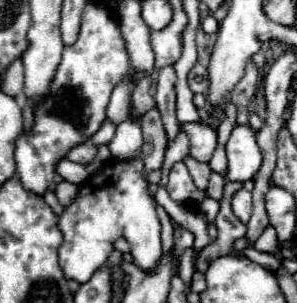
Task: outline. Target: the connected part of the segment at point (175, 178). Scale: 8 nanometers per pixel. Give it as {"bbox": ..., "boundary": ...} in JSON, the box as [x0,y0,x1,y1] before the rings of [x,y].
{"bbox":[166,163,206,205],"boundary":[[[176,163],[170,171],[170,181],[166,185],[170,197],[180,205],[198,205],[206,195],[200,193],[184,163]]]}

